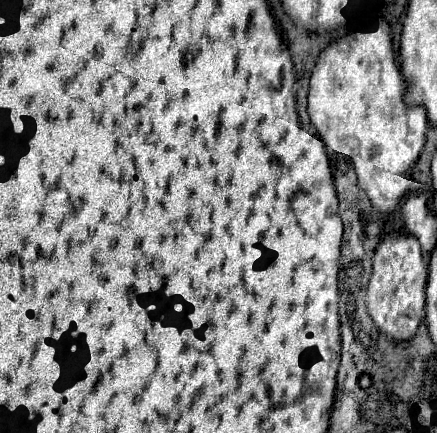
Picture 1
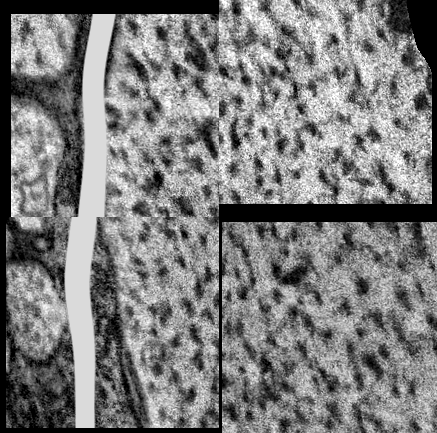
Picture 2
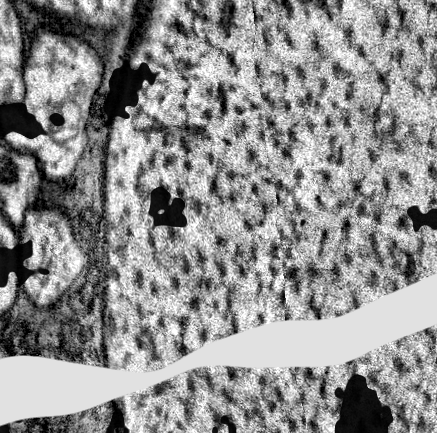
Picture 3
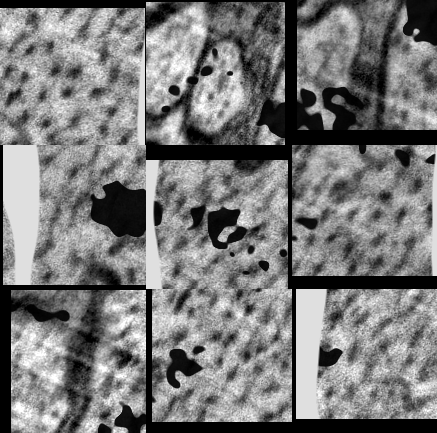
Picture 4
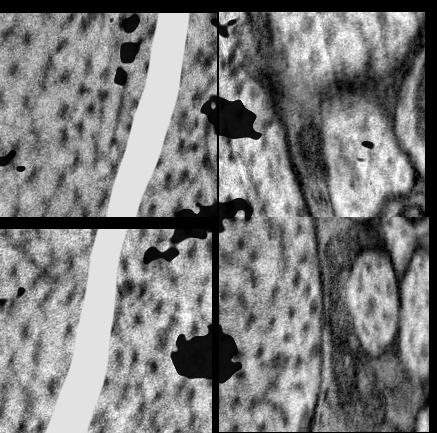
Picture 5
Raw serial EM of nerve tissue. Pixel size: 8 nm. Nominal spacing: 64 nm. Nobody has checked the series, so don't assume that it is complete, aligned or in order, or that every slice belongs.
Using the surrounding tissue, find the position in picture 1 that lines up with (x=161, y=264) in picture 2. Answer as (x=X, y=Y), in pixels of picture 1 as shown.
(x=292, y=263)

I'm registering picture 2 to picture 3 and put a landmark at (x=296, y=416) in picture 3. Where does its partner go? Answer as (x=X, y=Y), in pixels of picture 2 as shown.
(x=312, y=394)

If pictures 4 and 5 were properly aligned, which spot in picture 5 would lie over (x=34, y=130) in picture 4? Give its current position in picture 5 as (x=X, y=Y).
(x=206, y=183)

